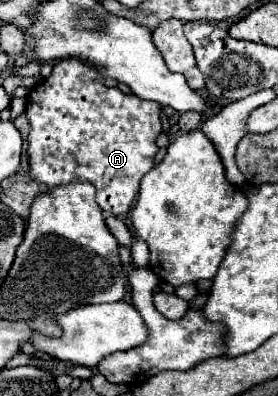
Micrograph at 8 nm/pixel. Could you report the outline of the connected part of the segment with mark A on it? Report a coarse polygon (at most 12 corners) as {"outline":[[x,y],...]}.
{"outline":[[61,60],[27,94],[29,176],[131,210],[161,104]]}

